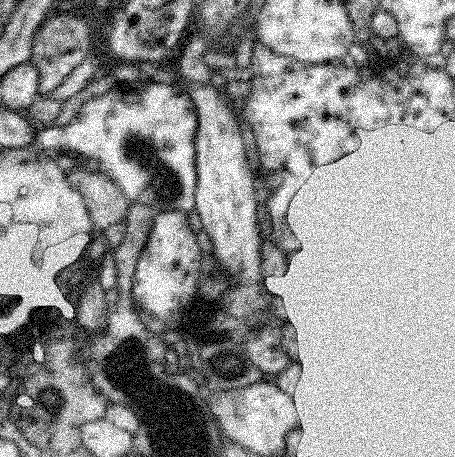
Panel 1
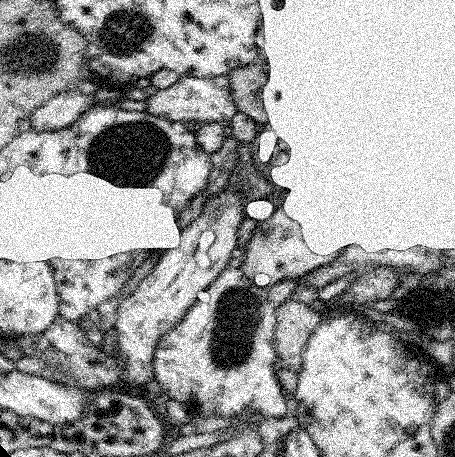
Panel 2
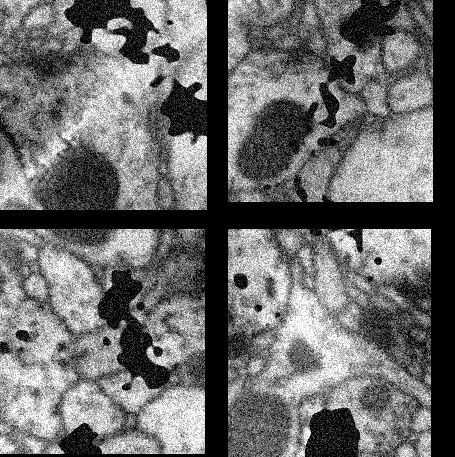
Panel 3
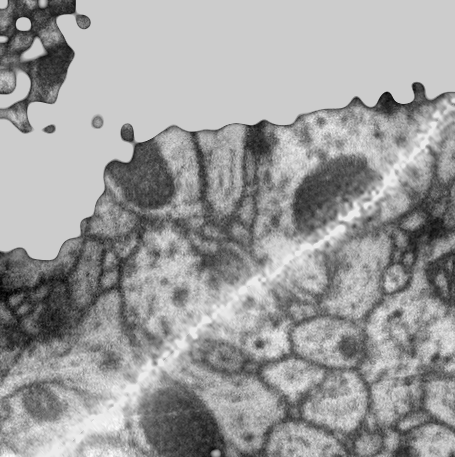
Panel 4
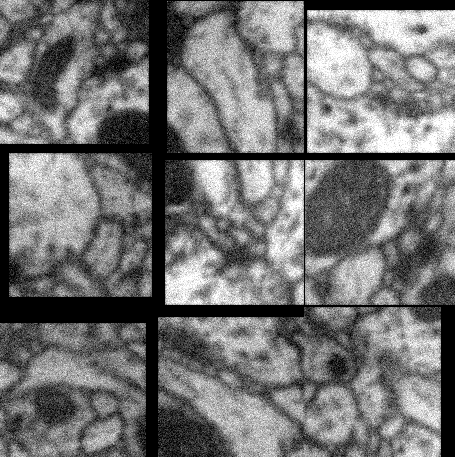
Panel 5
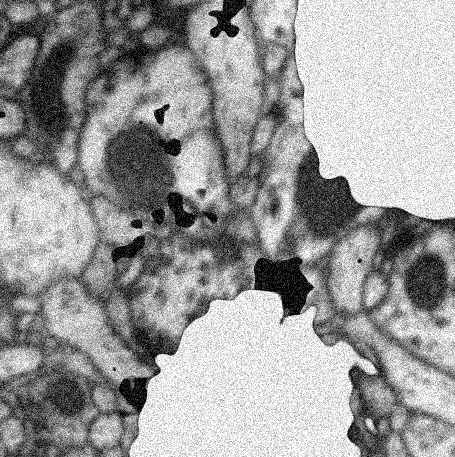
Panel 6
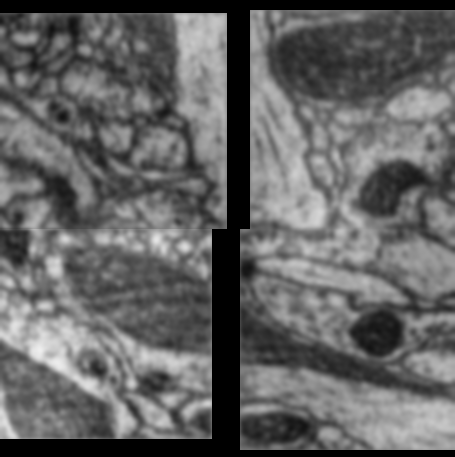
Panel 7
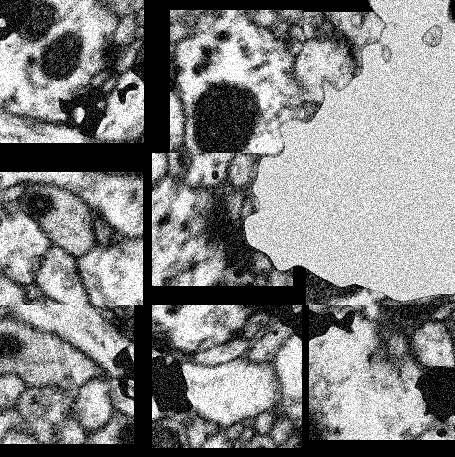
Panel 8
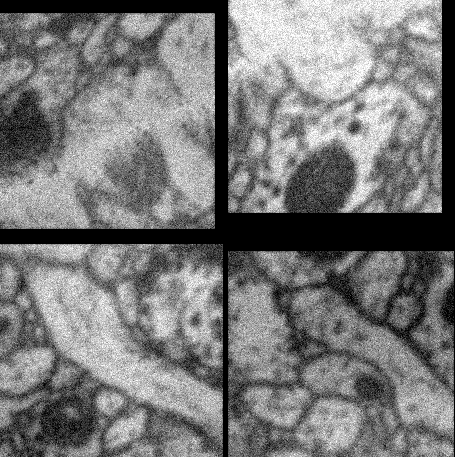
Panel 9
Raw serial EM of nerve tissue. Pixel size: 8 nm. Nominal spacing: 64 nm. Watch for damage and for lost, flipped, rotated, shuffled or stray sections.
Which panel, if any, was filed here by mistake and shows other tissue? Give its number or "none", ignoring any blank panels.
7

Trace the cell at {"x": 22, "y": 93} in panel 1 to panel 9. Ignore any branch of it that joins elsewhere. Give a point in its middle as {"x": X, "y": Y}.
{"x": 7, "y": 74}

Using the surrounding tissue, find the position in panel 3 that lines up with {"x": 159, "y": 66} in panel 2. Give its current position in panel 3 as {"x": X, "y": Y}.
{"x": 23, "y": 292}

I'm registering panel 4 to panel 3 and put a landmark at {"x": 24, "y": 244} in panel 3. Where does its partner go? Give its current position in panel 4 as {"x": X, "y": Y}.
{"x": 404, "y": 234}

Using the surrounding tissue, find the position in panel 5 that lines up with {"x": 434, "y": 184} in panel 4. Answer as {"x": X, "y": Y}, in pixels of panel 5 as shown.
{"x": 433, "y": 196}

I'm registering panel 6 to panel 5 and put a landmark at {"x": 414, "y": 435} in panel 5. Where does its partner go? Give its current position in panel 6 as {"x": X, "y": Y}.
{"x": 427, "y": 430}

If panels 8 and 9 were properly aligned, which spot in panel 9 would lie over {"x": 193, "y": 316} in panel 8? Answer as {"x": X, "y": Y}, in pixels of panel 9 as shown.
{"x": 182, "y": 306}

